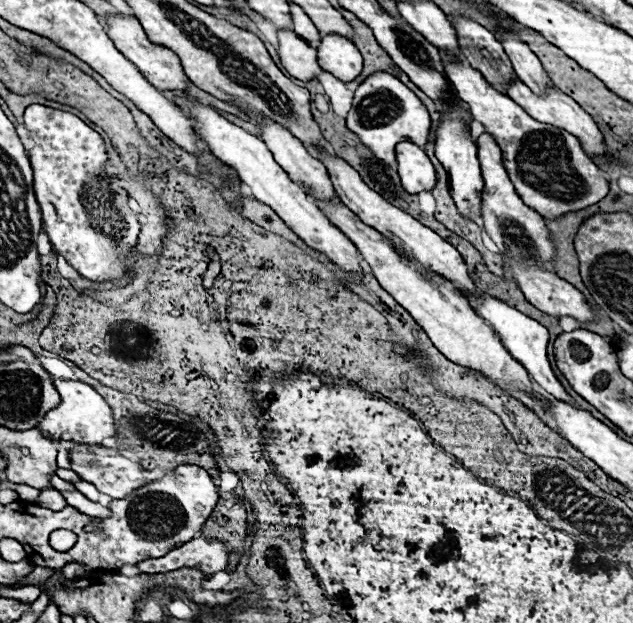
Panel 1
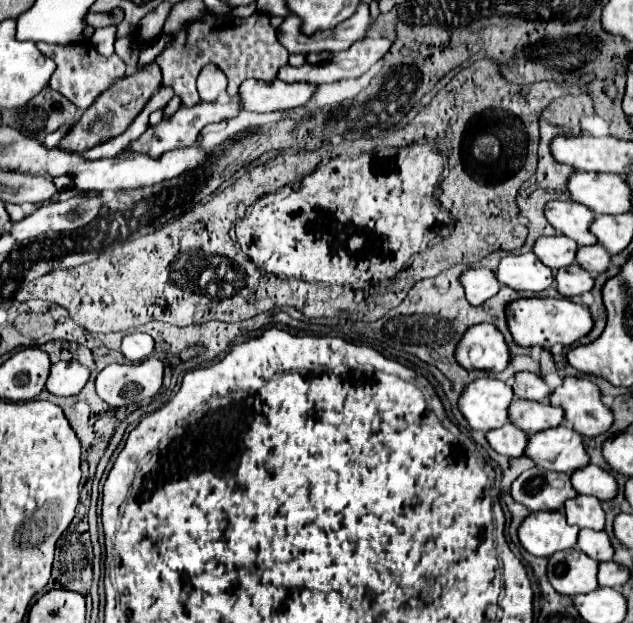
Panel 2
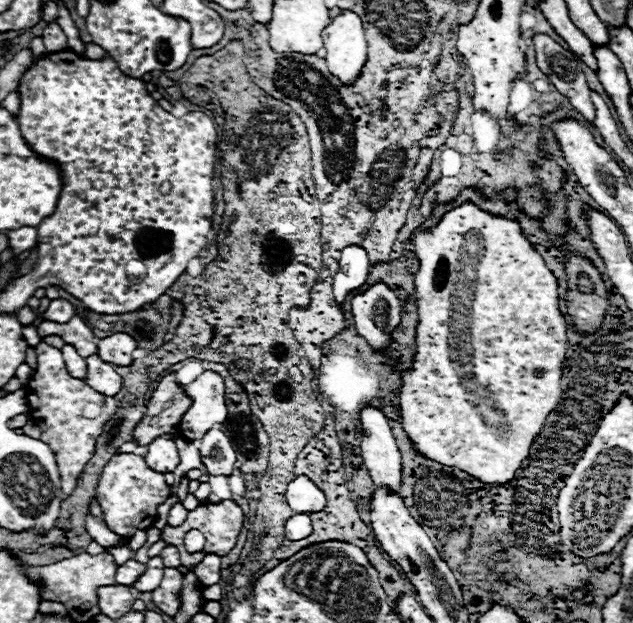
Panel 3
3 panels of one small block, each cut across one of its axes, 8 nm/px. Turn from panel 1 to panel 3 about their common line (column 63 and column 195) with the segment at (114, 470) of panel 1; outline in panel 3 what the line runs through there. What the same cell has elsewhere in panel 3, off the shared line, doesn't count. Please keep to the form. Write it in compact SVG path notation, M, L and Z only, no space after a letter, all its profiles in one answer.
M212 428L204 434L202 440L196 440L192 444L200 452L202 462L206 464L210 476L218 476L218 474L230 476L232 474L236 452L230 444L230 438L222 430Z

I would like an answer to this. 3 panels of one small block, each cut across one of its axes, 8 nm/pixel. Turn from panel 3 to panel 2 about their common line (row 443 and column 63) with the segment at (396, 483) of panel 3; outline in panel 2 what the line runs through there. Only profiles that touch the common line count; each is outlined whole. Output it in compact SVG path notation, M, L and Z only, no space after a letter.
M76 360L56 362L50 368L46 390L56 396L74 396L84 388L88 376L90 376L90 370L78 364Z

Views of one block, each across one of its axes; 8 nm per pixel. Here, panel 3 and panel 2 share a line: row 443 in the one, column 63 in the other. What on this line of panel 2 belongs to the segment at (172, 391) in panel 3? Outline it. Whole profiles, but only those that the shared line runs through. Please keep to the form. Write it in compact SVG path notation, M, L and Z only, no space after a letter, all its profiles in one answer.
M156 62L138 68L132 76L124 76L120 80L116 80L112 84L112 88L106 88L96 102L86 108L86 112L82 114L82 118L70 128L70 132L62 138L60 148L64 152L86 152L98 144L108 142L110 138L120 136L130 124L132 120L140 114L140 110L146 106L146 102L152 98L152 94L160 88L160 68Z

